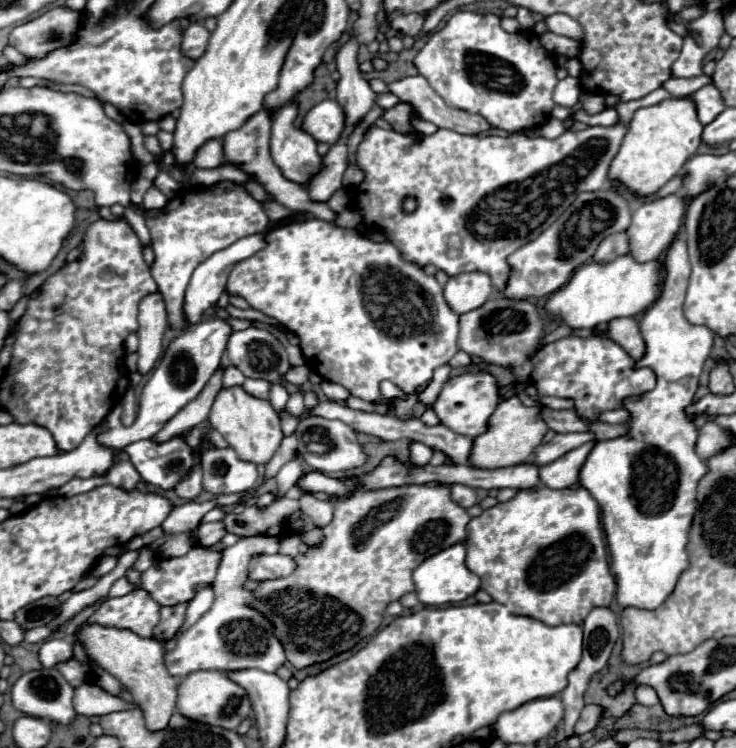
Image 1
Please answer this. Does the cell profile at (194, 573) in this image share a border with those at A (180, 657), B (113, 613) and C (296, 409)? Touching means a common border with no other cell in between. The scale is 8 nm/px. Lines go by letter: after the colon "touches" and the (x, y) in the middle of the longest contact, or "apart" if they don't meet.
A: touches (216, 568)
B: touches (138, 587)
C: apart

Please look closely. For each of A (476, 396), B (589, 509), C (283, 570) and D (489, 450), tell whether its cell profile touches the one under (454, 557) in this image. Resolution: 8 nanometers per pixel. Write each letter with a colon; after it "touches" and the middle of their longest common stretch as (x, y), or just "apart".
A: apart
B: touches (470, 569)
C: apart
D: apart

